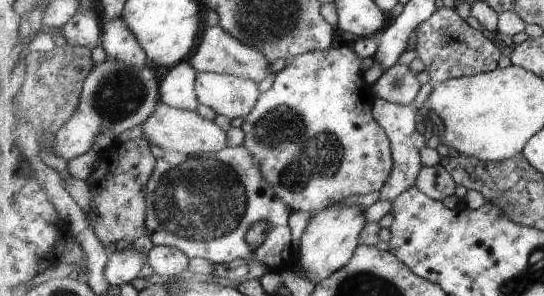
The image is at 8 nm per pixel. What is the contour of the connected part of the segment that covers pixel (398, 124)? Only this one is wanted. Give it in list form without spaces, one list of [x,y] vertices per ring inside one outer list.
[[[376,98],[374,100],[373,112],[379,124],[389,135],[395,161],[389,178],[385,180],[383,188],[379,190],[380,195],[378,200],[388,199],[393,201],[396,196],[399,196],[399,194],[416,184],[420,170],[424,167],[423,162],[421,162],[421,150],[427,146],[427,138],[423,136],[421,128],[421,111],[413,107],[413,105],[400,105]]]

